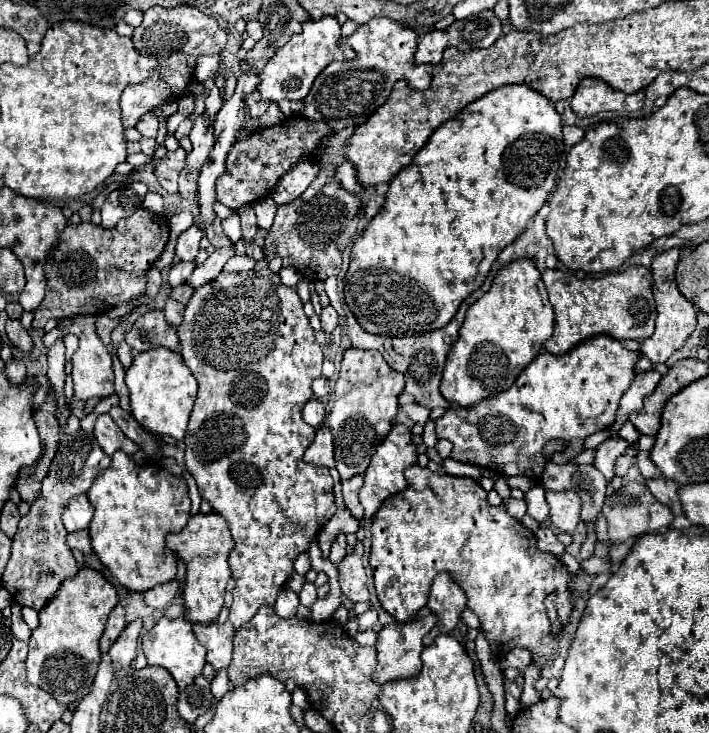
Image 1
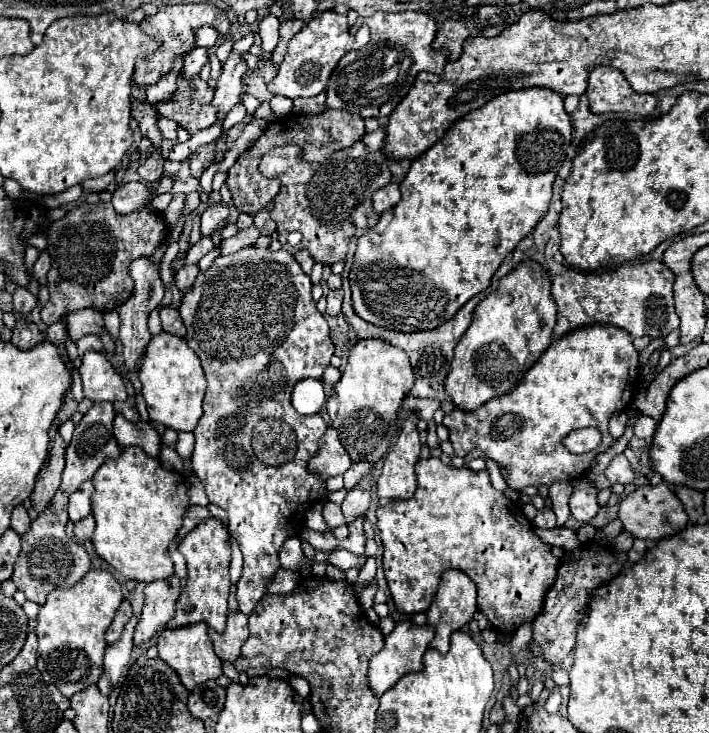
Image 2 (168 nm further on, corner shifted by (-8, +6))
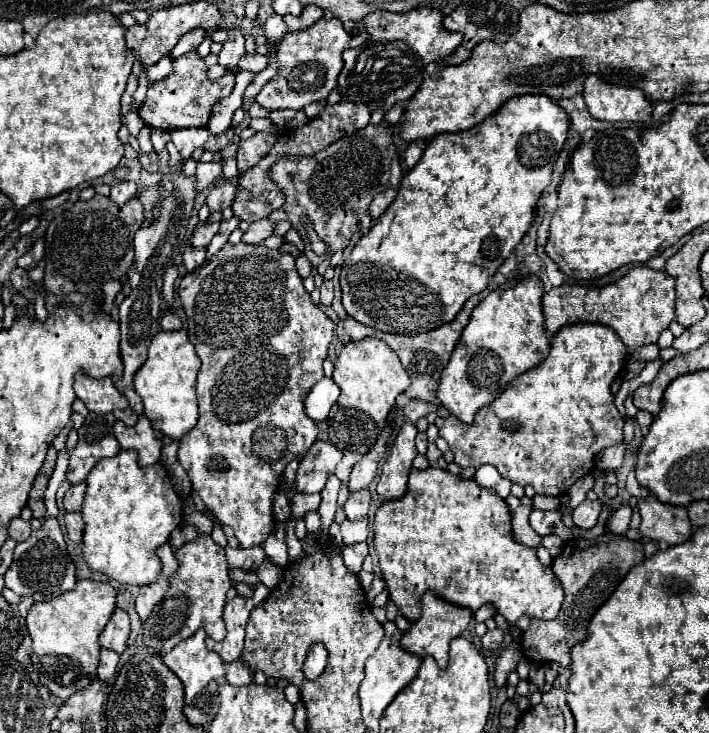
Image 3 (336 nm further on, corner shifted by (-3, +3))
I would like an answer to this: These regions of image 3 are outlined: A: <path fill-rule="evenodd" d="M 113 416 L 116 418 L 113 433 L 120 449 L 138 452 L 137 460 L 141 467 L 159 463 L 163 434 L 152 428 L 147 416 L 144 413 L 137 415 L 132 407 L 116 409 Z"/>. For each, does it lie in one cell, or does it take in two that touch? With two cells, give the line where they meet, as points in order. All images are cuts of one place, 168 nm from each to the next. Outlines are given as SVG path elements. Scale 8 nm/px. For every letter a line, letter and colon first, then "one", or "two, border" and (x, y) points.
A: two, border (138, 415), (132, 425), (127, 425), (120, 419), (116, 419)

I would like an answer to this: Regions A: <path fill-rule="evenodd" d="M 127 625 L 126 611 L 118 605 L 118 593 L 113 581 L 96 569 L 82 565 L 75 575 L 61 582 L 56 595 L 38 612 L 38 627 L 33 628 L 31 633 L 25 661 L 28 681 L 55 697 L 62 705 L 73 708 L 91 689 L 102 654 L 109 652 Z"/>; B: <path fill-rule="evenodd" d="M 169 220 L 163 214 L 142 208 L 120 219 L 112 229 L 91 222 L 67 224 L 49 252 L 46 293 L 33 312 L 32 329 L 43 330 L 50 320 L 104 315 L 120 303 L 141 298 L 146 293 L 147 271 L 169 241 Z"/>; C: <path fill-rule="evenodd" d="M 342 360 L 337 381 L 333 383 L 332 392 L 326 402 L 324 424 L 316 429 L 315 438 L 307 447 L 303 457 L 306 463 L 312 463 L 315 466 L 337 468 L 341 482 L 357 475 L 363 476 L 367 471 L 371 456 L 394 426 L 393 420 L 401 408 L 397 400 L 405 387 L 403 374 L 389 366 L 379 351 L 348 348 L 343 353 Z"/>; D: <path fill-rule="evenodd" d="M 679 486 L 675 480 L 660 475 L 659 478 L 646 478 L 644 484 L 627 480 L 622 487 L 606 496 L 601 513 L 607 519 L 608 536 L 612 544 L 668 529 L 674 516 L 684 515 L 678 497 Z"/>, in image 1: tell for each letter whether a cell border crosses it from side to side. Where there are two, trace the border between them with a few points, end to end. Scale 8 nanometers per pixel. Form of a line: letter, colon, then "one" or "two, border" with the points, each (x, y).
A: two, border (117, 605), (108, 614), (99, 640), (99, 649), (102, 653)
B: one
C: two, border (323, 424), (331, 433), (333, 458), (336, 467)
D: two, border (645, 483), (646, 488), (674, 515)

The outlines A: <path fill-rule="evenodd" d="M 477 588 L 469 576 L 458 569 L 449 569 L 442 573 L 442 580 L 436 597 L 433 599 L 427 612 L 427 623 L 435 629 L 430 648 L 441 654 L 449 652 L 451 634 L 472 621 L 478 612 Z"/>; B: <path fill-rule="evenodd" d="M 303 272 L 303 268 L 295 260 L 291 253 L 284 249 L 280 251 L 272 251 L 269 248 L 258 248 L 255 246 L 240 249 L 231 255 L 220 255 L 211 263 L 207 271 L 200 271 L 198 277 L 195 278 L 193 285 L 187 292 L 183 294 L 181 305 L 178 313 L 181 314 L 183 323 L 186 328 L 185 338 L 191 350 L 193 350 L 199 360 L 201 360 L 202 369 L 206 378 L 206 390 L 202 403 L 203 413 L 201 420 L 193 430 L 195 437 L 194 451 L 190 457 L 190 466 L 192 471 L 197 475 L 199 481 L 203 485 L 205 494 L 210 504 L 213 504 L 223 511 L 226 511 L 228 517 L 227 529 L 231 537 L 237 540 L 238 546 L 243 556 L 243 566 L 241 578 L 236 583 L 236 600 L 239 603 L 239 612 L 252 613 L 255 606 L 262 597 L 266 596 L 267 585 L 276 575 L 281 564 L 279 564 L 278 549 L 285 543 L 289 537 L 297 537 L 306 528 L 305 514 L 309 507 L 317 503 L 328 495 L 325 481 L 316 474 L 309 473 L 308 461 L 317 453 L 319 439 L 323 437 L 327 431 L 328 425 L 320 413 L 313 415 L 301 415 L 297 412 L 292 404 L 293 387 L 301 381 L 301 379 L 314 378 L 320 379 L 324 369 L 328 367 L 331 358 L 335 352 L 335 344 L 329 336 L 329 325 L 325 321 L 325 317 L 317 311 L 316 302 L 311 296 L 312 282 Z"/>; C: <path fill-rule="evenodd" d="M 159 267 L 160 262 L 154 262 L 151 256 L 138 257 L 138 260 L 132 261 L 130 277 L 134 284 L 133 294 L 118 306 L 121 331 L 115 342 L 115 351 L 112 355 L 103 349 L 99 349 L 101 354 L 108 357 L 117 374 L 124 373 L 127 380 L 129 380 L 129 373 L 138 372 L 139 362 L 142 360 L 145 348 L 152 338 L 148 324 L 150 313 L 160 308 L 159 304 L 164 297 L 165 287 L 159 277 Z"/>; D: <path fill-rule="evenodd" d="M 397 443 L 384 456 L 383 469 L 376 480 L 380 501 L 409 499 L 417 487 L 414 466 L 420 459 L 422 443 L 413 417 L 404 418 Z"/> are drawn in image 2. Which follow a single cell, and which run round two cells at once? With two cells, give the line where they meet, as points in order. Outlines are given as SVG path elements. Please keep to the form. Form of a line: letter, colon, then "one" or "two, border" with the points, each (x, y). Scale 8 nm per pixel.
A: one
B: one
C: one
D: one

